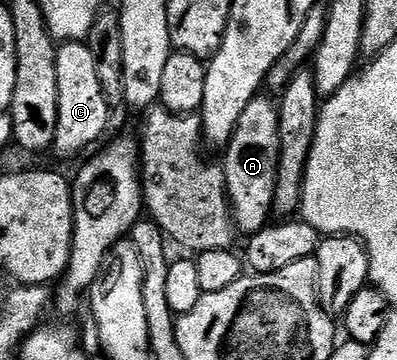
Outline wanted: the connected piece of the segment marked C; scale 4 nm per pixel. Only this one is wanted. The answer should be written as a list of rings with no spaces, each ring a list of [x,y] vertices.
[[[63,42],[56,50],[57,68],[57,130],[53,152],[59,156],[79,156],[86,148],[94,149],[107,123],[111,120],[112,105],[107,103],[97,78],[93,50],[85,42]]]

